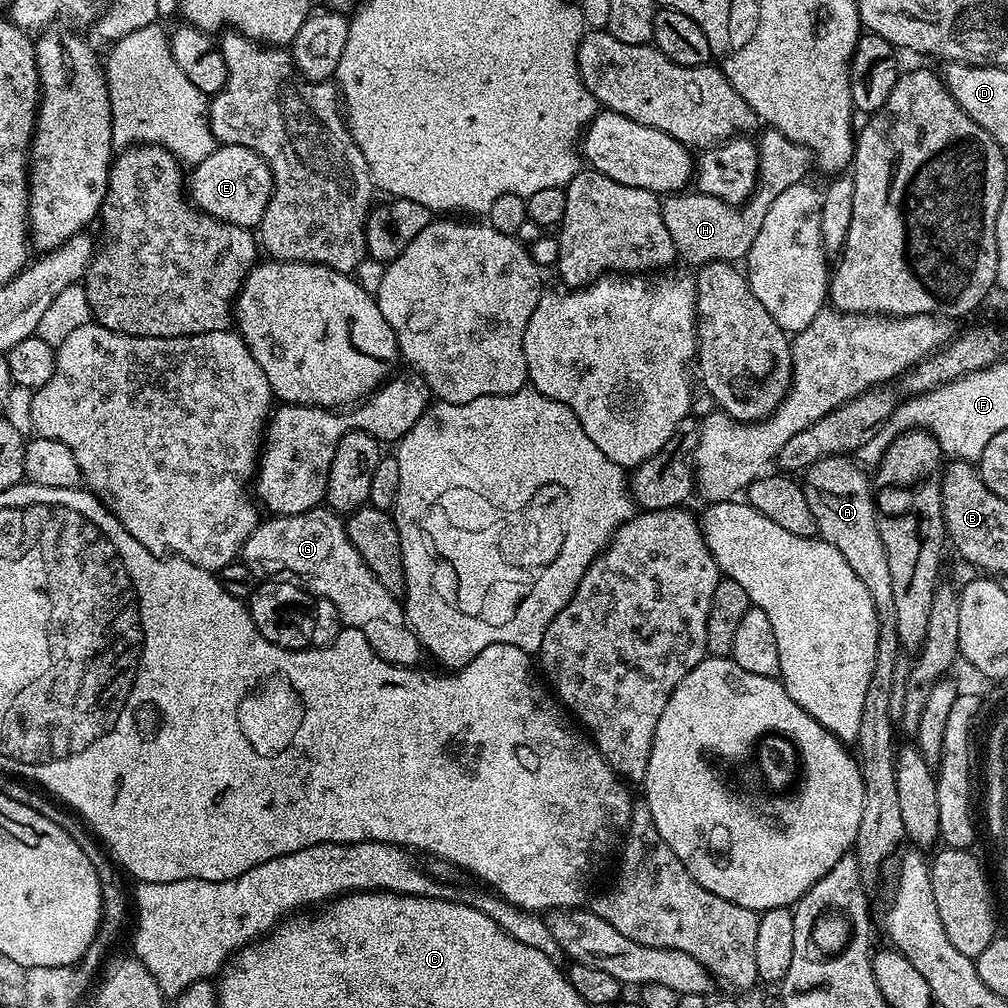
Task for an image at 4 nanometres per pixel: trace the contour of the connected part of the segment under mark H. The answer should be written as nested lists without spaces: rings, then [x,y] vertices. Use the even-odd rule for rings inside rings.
[[[765,127],[759,133],[758,155],[760,157],[760,179],[752,193],[752,199],[745,200],[742,206],[733,206],[718,198],[706,195],[699,190],[685,190],[679,194],[663,197],[660,209],[662,222],[670,230],[670,242],[674,242],[676,255],[681,261],[699,266],[710,262],[740,262],[758,237],[771,203],[787,187],[801,183],[808,171],[813,171],[812,149],[786,138],[777,128]],[[764,131],[764,133],[762,133]]]

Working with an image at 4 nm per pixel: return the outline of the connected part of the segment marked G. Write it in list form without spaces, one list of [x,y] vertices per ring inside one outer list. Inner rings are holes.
[[[321,506],[293,516],[272,516],[261,519],[256,529],[250,534],[250,538],[246,538],[239,559],[246,566],[250,566],[250,570],[254,570],[257,577],[269,580],[281,578],[290,580],[299,588],[307,588],[313,597],[334,602],[334,606],[338,606],[341,625],[362,630],[362,634],[366,634],[373,650],[386,662],[401,666],[412,666],[417,663],[418,641],[412,629],[402,619],[401,601],[392,596],[390,590],[386,590],[386,586],[378,582],[378,578],[374,578],[366,562],[362,562],[362,554],[354,550],[348,537],[345,521],[331,508]]]

